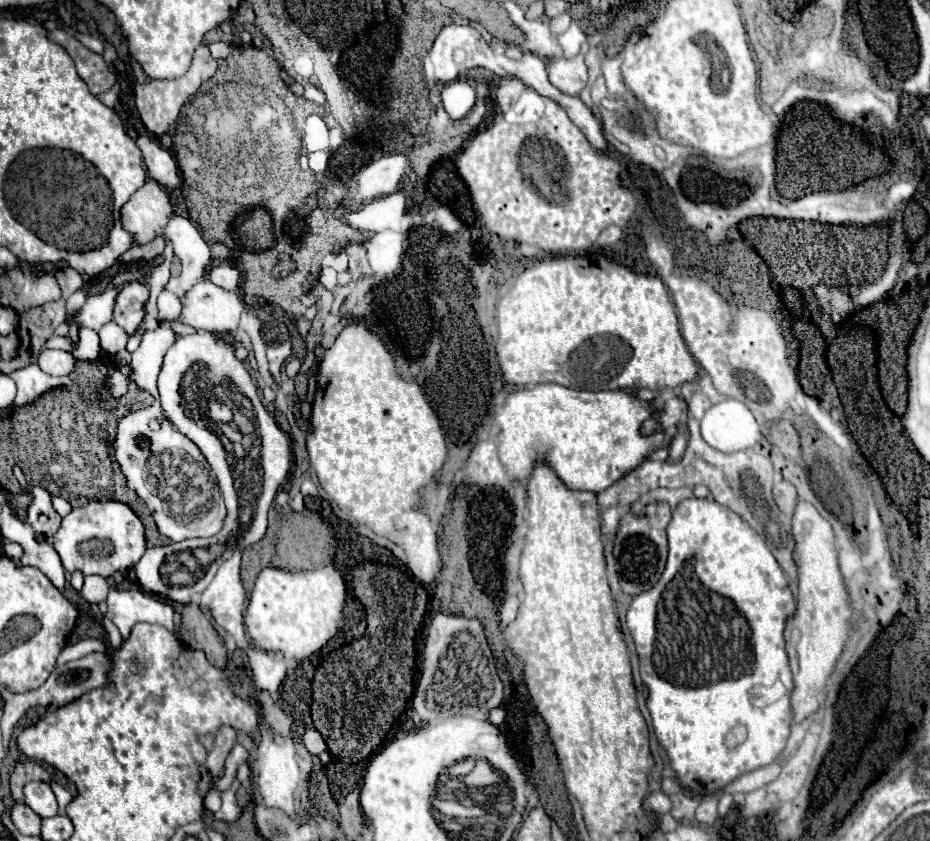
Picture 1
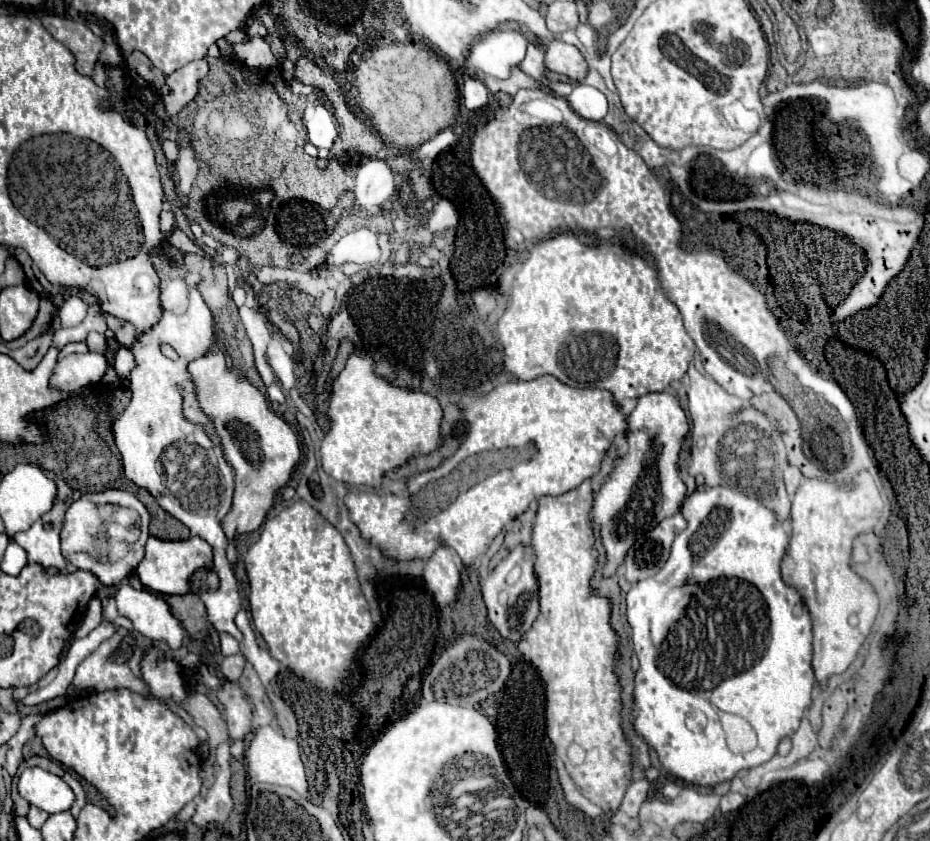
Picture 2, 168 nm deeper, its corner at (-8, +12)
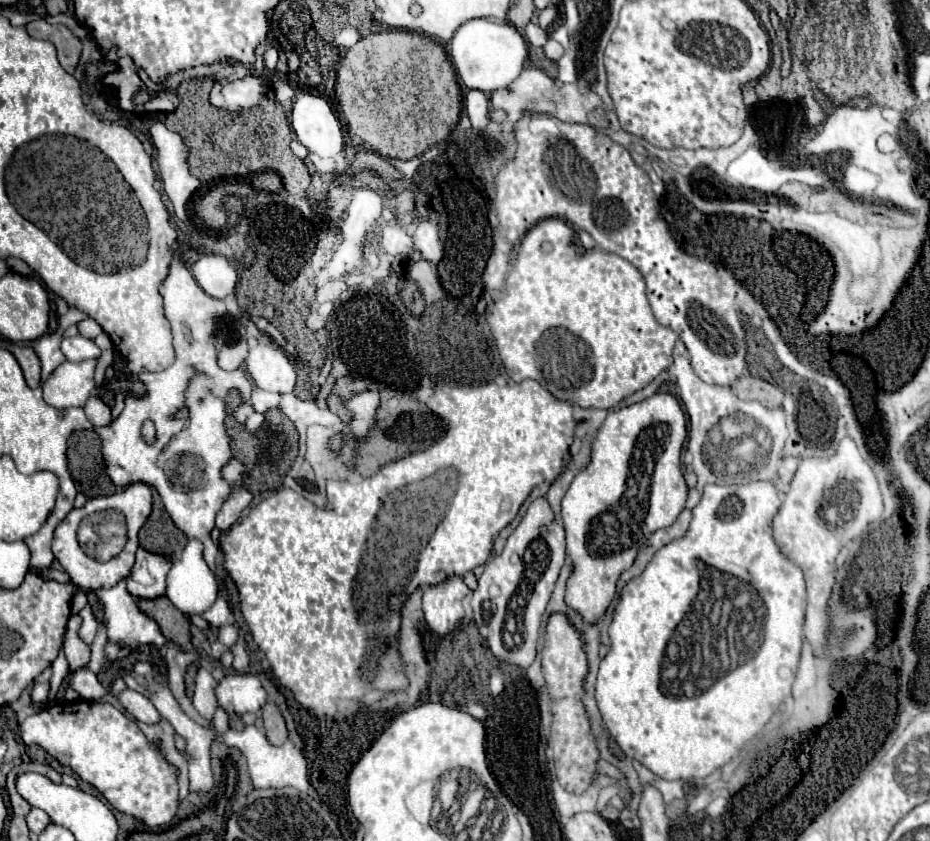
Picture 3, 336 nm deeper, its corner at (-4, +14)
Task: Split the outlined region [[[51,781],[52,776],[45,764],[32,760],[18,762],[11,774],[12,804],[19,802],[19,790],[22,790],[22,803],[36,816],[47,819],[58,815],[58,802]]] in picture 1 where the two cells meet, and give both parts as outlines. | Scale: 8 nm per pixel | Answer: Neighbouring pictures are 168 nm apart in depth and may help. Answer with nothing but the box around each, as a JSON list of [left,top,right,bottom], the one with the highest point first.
[[11,760,52,804],[22,781,58,819]]

